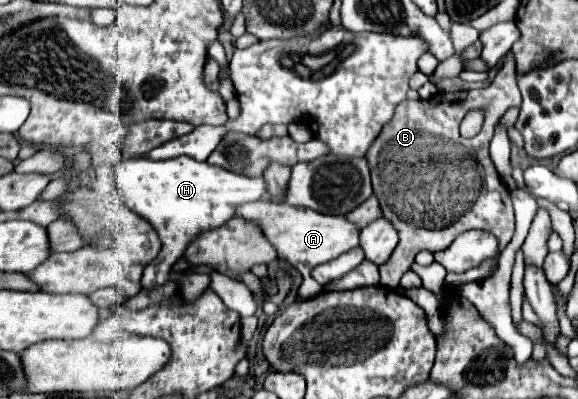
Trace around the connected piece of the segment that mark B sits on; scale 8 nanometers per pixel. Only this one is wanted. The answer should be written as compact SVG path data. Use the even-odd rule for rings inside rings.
M509 51L503 67L497 71L489 87L437 93L431 99L403 101L395 109L393 119L383 127L367 151L373 191L381 203L385 219L389 219L399 231L399 245L395 247L389 263L381 267L383 287L395 289L397 279L409 271L419 251L443 251L465 231L485 229L499 239L501 247L511 241L515 233L513 205L509 191L491 161L489 141L503 113L509 107L519 105L521 93L517 87L513 53ZM475 109L485 113L485 121L479 135L465 139L459 135L459 123Z

